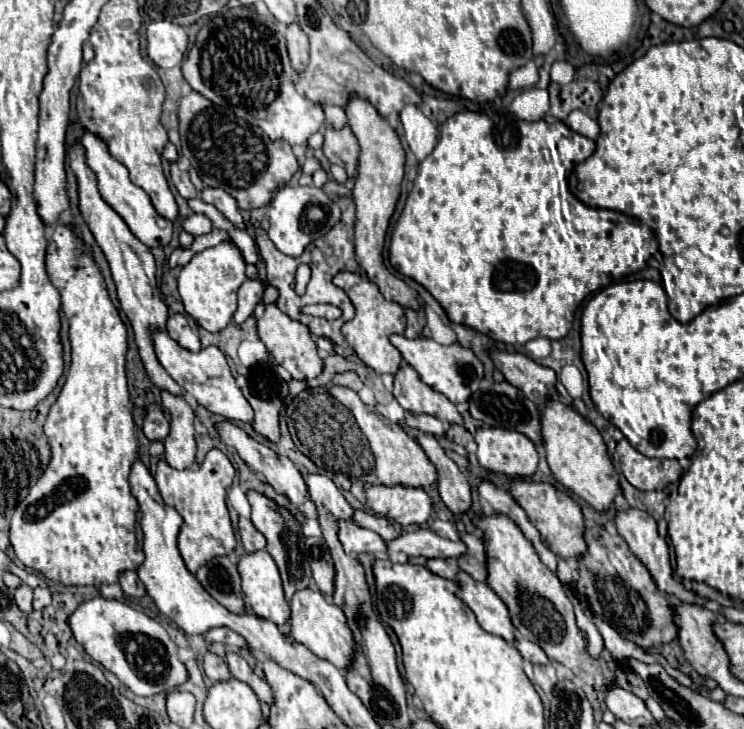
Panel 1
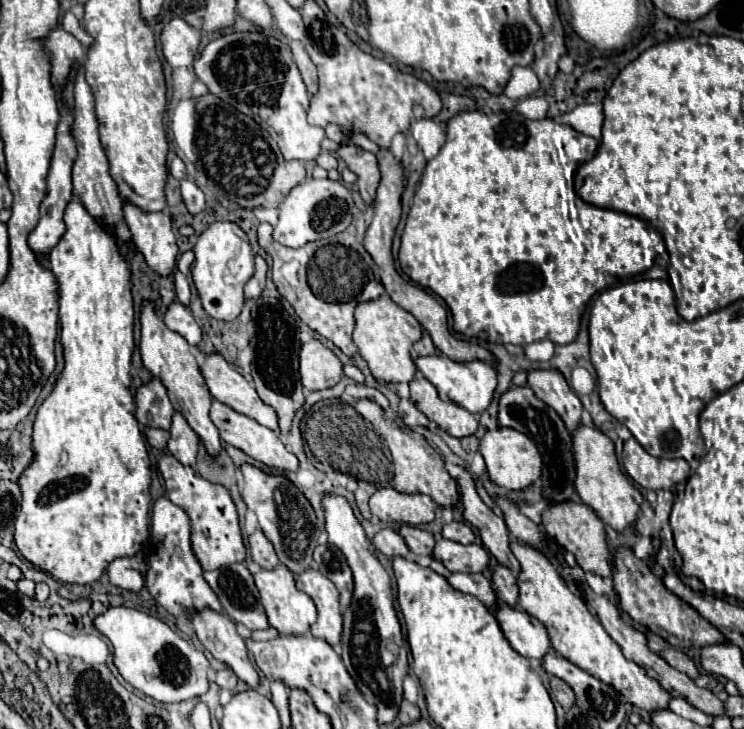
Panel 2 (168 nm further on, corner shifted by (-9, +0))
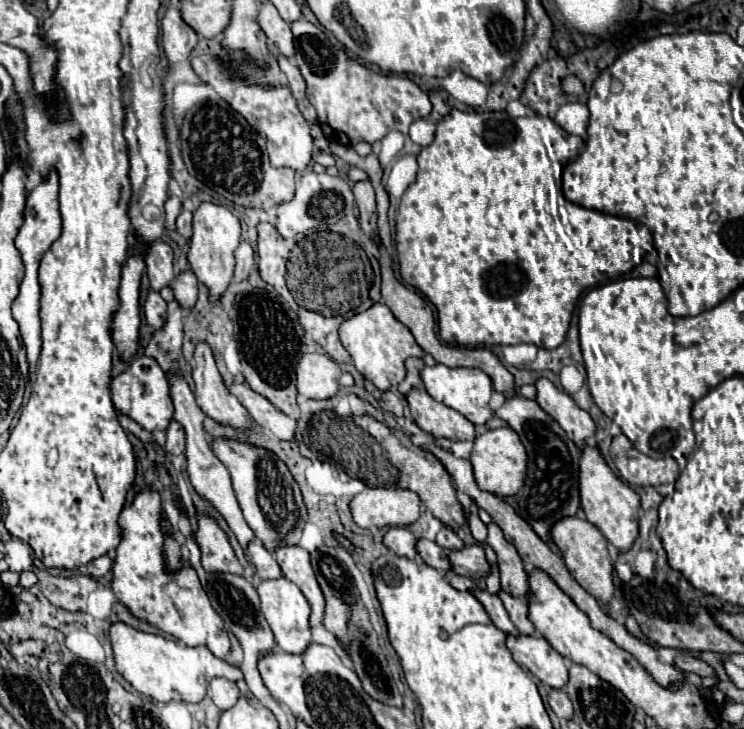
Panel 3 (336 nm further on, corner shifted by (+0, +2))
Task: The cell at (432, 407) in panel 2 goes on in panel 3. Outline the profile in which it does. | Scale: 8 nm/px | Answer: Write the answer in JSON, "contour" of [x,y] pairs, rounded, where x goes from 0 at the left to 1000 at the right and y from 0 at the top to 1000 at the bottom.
{"contour":[[[554,535],[546,543],[554,573],[559,582],[586,598],[586,601],[605,601],[605,604],[637,604],[640,601],[640,584],[626,576],[618,565],[597,557],[594,551],[586,551],[575,543],[573,535]]]}

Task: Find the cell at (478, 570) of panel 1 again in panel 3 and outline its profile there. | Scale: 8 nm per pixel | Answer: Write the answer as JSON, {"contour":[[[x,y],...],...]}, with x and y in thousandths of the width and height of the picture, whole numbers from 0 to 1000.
{"contour":[[[672,812],[669,818],[672,818],[677,834],[683,837],[685,850],[688,850],[691,859],[699,864],[699,870],[715,872],[715,870],[720,867],[720,861],[718,861],[718,856],[715,856],[712,848],[710,848],[710,826],[707,826],[704,820],[691,820],[691,818],[680,815],[680,812]]]}

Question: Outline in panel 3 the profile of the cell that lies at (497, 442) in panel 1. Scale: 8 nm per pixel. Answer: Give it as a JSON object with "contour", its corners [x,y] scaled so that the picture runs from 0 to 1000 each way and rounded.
{"contour":[[[669,587],[669,590],[656,590],[656,593],[645,595],[637,604],[632,634],[634,634],[637,656],[640,656],[640,664],[645,672],[680,683],[680,680],[691,680],[704,664],[707,617],[704,617],[696,595],[688,587]]]}

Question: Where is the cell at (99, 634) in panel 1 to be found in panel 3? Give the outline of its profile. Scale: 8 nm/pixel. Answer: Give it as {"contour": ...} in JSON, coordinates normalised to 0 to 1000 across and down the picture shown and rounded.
{"contour":[[[164,853],[148,859],[148,875],[153,889],[156,919],[191,952],[212,960],[245,960],[245,963],[269,963],[277,955],[280,938],[285,930],[304,930],[320,936],[325,922],[320,914],[306,905],[293,905],[280,889],[247,886],[234,878],[223,878],[212,870],[196,870],[180,864]]]}

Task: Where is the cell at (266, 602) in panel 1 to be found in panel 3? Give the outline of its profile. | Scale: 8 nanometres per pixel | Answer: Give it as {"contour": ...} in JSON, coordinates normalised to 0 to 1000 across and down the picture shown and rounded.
{"contour":[[[374,793],[374,796],[349,798],[347,815],[352,823],[352,842],[368,867],[374,889],[382,894],[390,894],[390,897],[406,897],[417,886],[419,870],[417,870],[417,850],[414,850],[417,848],[417,829],[409,820],[409,815],[403,812],[403,807],[384,793]]]}

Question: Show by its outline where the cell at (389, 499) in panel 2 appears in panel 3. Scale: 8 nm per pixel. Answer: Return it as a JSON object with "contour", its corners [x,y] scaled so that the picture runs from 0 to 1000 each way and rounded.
{"contour":[[[489,669],[473,683],[470,702],[484,724],[548,722],[565,708],[565,683],[540,669]]]}

